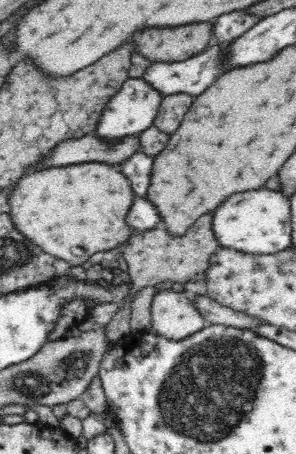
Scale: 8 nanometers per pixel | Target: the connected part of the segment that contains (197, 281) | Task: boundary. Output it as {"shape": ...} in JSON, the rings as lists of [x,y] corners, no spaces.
{"shape":[[[201,216],[194,225],[180,237],[173,237],[167,233],[163,226],[157,226],[154,229],[141,232],[131,236],[131,240],[123,246],[119,246],[119,251],[123,252],[123,258],[127,264],[129,274],[128,296],[125,296],[120,302],[121,308],[114,316],[114,320],[105,326],[108,330],[108,340],[122,339],[132,330],[130,328],[131,310],[133,310],[134,296],[139,294],[143,288],[167,287],[172,283],[181,283],[186,291],[206,294],[206,276],[207,270],[211,268],[211,258],[217,254],[221,248],[213,235],[211,220],[213,216]]]}

